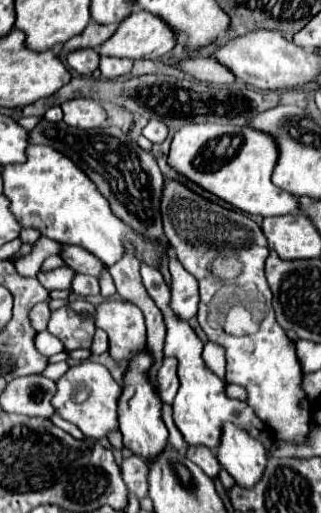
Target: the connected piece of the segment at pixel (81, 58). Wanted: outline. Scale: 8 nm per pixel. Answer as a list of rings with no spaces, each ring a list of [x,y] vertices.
[[[74,49],[66,55],[66,63],[80,75],[90,75],[98,69],[98,53],[94,49]]]

